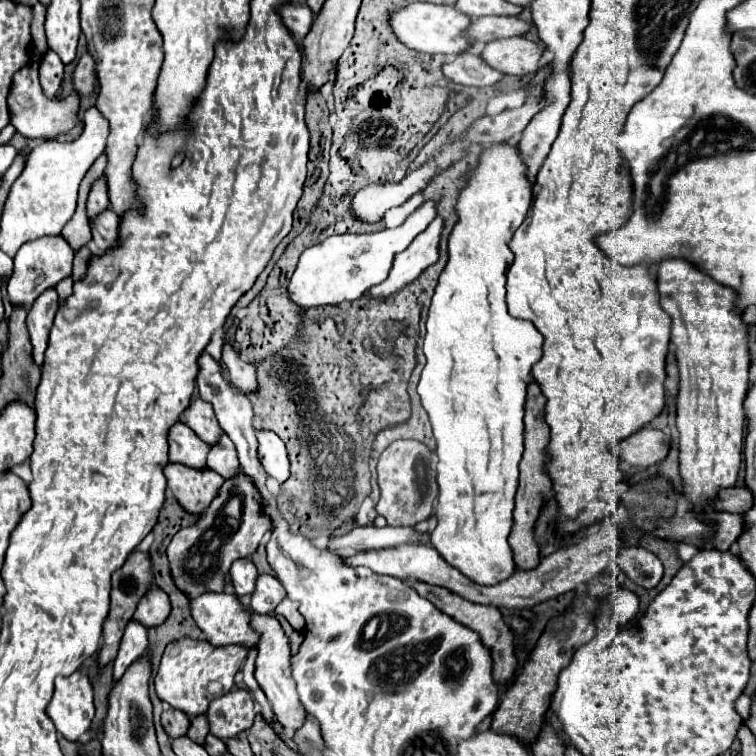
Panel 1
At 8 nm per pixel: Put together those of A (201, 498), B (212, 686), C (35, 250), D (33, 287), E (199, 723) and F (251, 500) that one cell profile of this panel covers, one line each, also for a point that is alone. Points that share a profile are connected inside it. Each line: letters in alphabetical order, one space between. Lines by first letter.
A
B
C D
E
F

